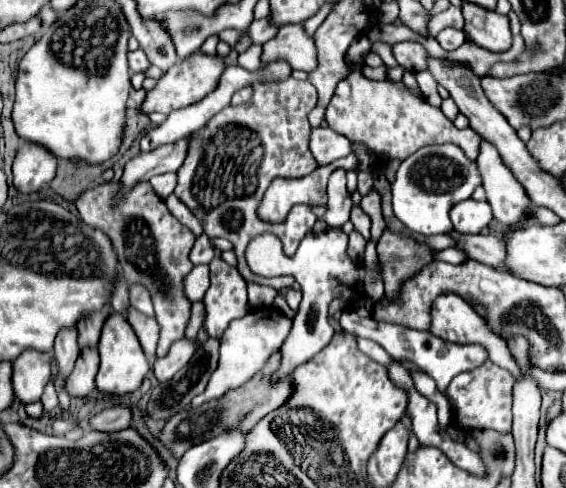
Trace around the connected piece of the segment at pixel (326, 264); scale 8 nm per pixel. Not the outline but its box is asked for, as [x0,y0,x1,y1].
[271,221,367,383]

